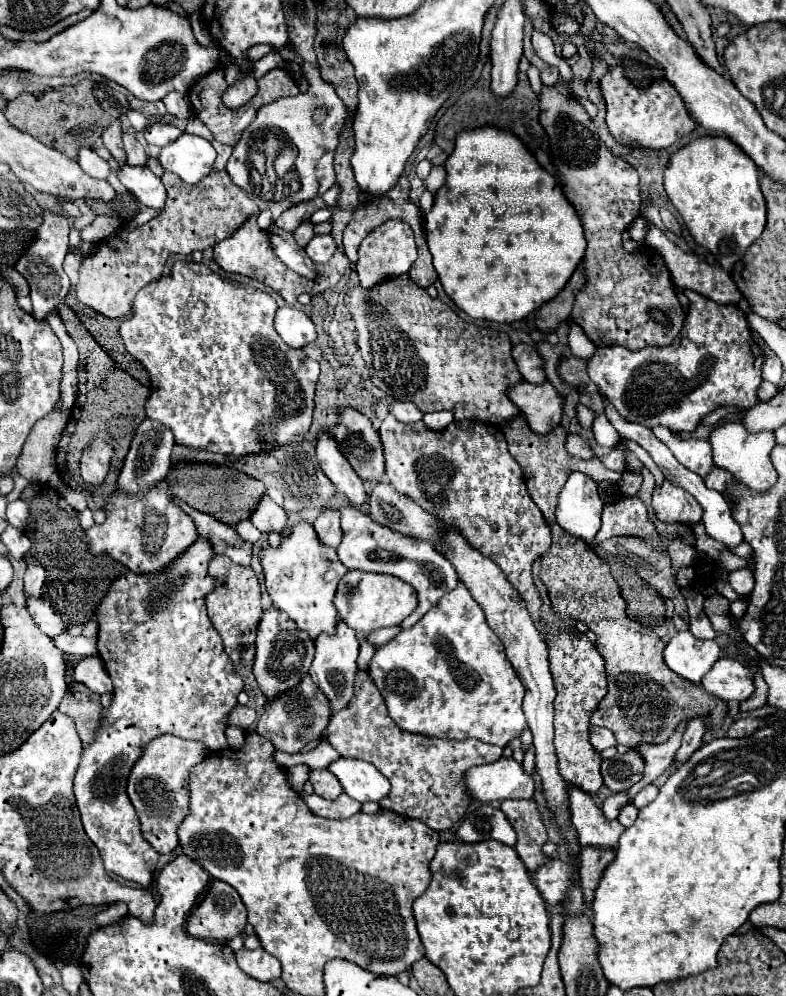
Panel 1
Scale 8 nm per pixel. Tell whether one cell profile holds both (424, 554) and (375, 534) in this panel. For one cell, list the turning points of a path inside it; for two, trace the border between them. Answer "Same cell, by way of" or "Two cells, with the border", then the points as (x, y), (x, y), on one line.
Same cell, by way of (399, 544)

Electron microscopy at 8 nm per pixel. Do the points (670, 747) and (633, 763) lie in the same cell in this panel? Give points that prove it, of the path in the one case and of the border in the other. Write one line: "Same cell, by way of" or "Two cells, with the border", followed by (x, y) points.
Two cells, with the border (629, 791), (636, 783), (638, 783), (638, 781), (641, 781), (643, 777), (645, 767), (644, 758), (640, 755), (639, 750)

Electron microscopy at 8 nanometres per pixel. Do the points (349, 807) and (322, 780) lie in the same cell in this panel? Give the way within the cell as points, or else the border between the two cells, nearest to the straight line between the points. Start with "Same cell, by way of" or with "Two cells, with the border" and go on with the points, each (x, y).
Two cells, with the border (314, 793), (316, 795), (319, 795), (320, 797), (323, 797), (324, 799), (334, 800), (337, 799), (343, 792)

